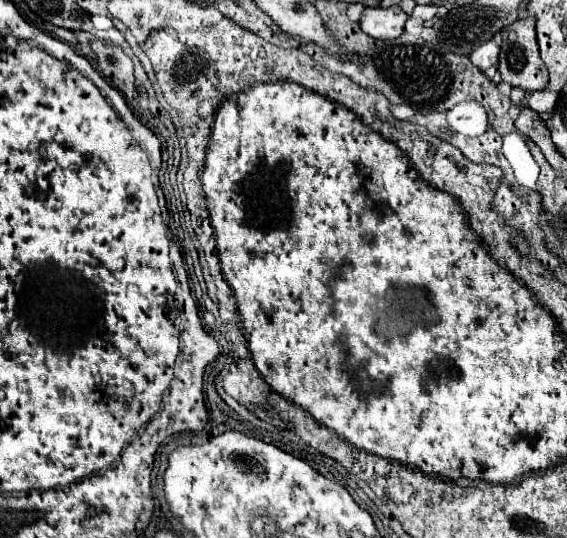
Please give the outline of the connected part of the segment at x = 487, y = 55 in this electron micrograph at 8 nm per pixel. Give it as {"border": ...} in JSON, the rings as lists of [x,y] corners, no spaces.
{"border":[[[490,39],[488,43],[482,43],[476,51],[470,53],[470,61],[480,69],[486,71],[492,65],[498,65],[498,55],[500,55],[500,45]]]}

